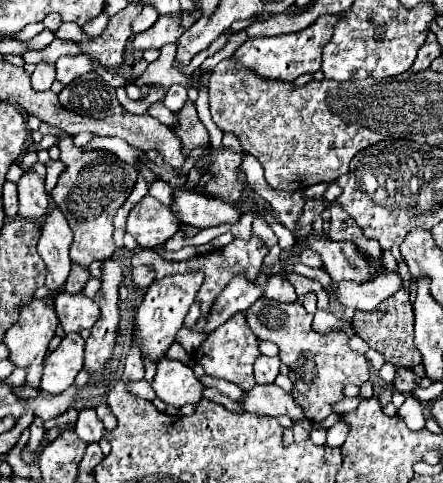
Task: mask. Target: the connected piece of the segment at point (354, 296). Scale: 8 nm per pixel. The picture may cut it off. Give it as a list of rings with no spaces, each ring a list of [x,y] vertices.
[[[381,273],[375,281],[367,285],[355,285],[351,281],[343,281],[335,285],[335,297],[343,307],[353,307],[359,311],[373,311],[381,301],[391,297],[401,285],[397,273]]]

